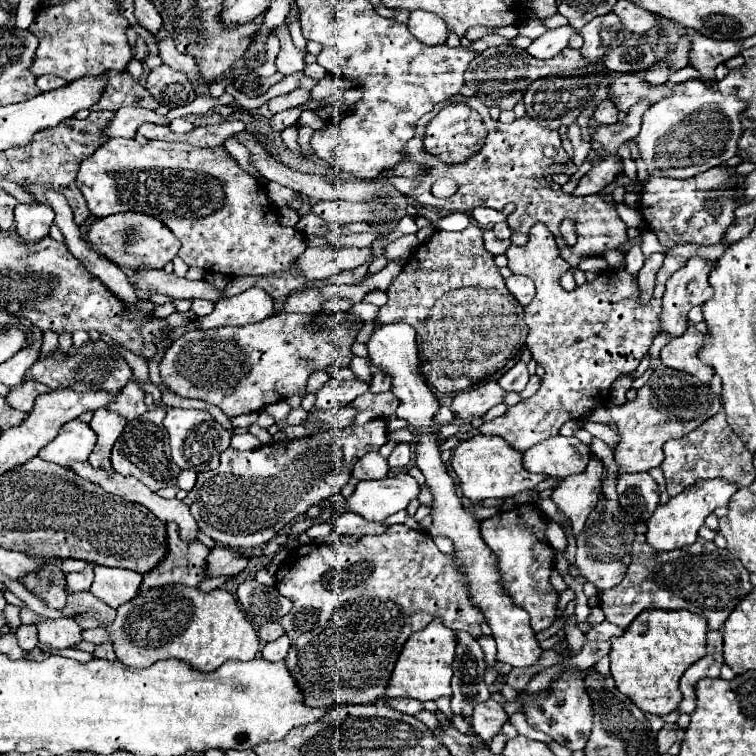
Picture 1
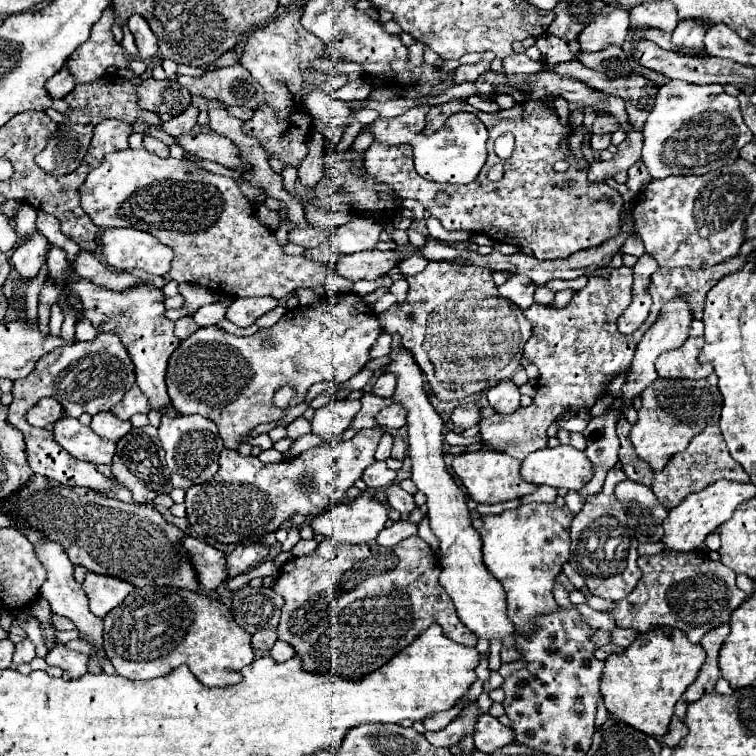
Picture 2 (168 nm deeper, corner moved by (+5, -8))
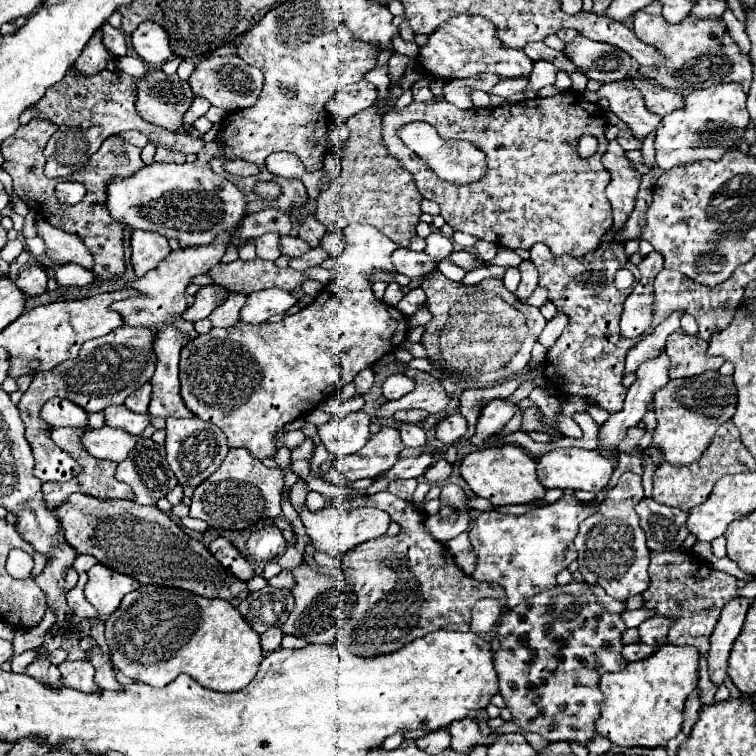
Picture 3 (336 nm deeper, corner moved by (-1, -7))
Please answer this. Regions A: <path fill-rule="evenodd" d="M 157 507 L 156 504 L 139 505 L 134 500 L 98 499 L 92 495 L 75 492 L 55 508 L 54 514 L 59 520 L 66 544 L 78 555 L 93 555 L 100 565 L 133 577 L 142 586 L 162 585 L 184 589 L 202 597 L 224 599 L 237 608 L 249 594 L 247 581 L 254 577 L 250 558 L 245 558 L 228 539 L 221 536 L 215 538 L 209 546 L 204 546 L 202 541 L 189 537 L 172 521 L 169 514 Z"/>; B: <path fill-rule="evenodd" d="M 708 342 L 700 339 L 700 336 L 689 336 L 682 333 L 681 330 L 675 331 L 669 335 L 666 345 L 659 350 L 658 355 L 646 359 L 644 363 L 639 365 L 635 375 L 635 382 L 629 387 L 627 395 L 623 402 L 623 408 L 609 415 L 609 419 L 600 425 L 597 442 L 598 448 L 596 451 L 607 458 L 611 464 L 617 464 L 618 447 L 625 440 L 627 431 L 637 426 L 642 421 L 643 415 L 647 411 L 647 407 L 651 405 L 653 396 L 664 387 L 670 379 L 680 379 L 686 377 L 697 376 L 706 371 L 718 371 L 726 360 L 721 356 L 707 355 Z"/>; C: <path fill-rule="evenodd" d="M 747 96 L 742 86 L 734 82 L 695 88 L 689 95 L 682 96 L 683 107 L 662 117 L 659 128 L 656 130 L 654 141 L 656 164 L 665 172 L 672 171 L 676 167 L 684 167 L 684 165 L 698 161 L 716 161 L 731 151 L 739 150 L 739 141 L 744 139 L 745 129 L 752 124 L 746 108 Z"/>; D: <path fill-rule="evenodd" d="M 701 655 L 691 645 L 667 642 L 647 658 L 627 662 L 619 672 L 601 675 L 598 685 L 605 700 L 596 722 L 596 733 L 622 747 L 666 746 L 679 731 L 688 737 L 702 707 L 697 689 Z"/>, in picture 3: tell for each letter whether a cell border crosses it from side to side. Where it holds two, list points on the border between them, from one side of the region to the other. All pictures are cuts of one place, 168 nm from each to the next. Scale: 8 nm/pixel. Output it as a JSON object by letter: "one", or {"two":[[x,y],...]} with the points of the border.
{"A":{"two":[[208,546],[210,554],[225,569],[246,582]]},"B":{"two":[[664,347],[669,359],[667,374],[670,378]]},"C":"one","D":{"two":[[696,688],[684,701],[680,731]]}}

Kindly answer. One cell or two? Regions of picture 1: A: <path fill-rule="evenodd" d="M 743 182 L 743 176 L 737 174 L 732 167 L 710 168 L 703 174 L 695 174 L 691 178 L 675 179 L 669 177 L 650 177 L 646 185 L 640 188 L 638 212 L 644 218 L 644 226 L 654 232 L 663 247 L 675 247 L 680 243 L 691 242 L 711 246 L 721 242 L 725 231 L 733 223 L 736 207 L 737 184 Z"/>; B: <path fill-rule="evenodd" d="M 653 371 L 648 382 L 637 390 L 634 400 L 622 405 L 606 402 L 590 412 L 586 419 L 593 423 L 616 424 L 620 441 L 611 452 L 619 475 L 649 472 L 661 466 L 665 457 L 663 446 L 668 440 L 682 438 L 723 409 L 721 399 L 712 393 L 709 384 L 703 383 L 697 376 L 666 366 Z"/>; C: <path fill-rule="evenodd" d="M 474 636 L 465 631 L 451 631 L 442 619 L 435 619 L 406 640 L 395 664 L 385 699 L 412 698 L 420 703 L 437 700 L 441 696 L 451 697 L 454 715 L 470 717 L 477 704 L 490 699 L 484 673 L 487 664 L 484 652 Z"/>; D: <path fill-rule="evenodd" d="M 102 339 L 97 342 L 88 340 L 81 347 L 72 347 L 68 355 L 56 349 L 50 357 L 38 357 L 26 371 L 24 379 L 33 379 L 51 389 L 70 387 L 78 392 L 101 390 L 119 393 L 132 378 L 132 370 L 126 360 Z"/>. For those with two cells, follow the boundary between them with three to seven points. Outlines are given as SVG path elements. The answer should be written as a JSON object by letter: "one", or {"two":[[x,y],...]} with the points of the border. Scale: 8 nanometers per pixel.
{"A":"one","B":"one","C":{"two":[[455,631],[456,643],[451,663],[451,697]]},"D":"one"}

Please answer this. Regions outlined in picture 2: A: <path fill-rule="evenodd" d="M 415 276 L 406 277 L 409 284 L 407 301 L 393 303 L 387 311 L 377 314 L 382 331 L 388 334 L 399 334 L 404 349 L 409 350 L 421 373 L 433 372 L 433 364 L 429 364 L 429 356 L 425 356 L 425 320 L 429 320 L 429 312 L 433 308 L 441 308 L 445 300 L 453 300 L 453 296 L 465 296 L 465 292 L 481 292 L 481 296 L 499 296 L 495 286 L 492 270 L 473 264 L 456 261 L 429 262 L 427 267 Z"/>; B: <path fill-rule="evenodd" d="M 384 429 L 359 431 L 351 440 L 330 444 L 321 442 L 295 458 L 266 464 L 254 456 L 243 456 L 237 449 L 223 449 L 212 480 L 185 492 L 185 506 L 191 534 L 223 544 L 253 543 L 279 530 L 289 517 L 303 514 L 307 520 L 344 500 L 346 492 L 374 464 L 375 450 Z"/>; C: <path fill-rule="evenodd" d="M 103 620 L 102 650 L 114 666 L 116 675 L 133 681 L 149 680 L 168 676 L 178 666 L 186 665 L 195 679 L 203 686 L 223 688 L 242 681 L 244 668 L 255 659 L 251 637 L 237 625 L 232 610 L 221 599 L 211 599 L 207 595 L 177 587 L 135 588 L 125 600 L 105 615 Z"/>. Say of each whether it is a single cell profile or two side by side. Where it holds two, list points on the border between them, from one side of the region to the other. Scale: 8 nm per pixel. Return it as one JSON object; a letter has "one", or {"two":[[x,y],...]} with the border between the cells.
{"A":"one","B":"one","C":"one"}

